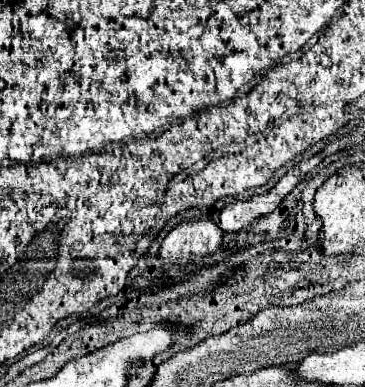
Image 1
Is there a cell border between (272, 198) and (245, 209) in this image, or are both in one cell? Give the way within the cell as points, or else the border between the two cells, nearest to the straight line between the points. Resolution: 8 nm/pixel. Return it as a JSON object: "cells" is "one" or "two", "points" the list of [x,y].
{"cells":"one","points":[[257,203]]}

